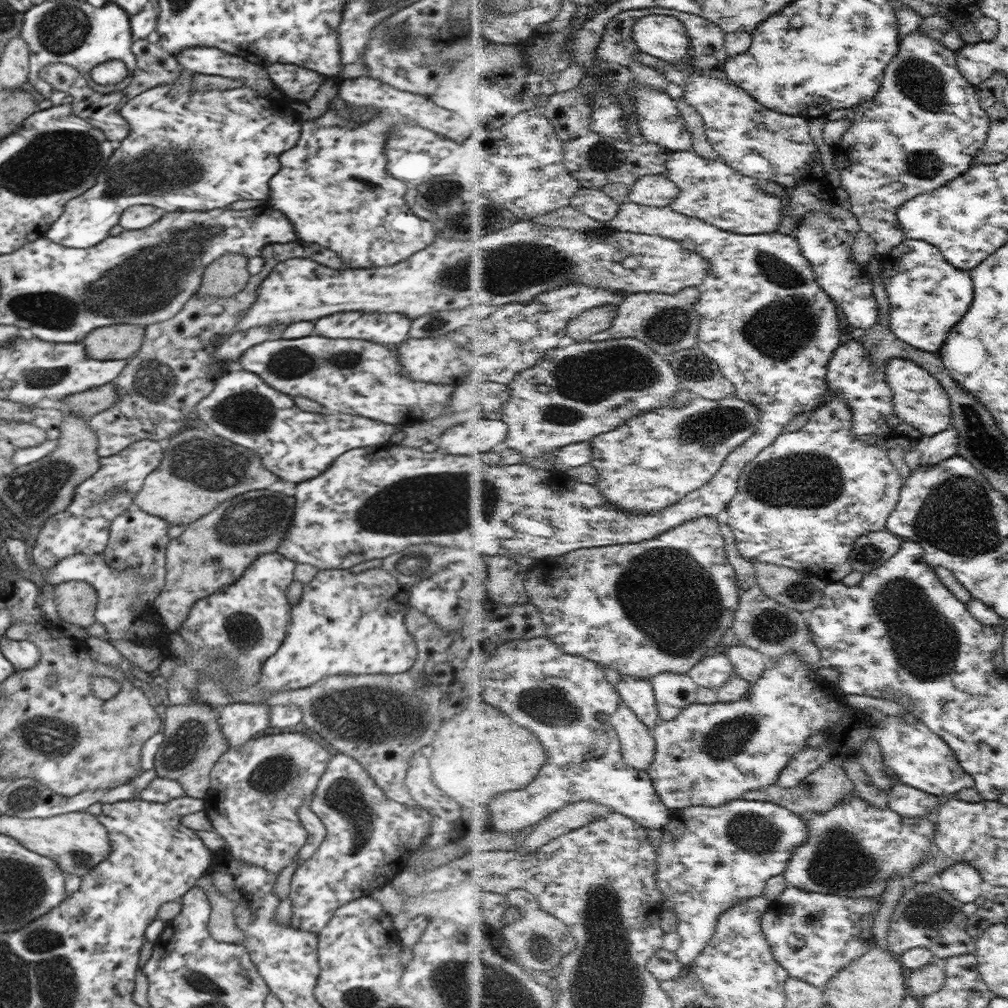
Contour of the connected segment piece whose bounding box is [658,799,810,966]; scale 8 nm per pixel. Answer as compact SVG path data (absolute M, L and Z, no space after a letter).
M738 799L713 807L701 806L691 811L674 809L672 820L663 828L665 839L658 844L659 880L665 896L665 908L678 912L682 948L677 952L686 965L697 962L721 924L722 914L739 902L765 894L770 879L788 871L797 850L809 839L809 821L774 801Z

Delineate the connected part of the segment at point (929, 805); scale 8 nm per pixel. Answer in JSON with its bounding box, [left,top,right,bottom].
[890,780,940,817]

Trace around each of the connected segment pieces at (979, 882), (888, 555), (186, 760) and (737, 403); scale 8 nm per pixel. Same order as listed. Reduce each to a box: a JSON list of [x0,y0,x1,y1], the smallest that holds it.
[[940,862,986,903],[849,531,905,575],[155,703,230,799],[592,396,762,514]]

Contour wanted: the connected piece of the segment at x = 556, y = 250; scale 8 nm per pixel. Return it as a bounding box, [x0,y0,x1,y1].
[237,219,711,332]

